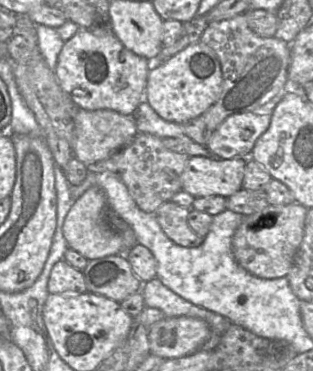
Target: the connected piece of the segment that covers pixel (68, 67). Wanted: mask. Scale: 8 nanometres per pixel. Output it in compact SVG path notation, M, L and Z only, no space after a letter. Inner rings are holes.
M99 26L79 29L64 43L55 75L62 89L80 109L109 109L132 116L144 96L151 66L151 61L127 49L110 27Z

